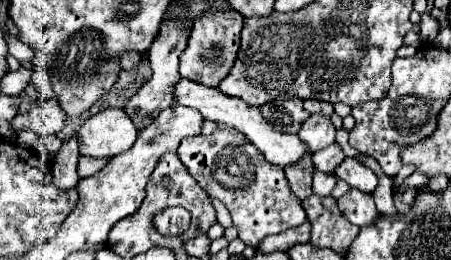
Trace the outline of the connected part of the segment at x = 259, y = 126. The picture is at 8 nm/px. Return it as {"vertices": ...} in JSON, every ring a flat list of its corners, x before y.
{"vertices":[[181,79,181,81,175,85,175,89,173,89,173,97,175,97,175,103,177,103,177,105,197,109,205,119,211,119,211,121,215,121,215,123,219,123,219,125,227,125,227,127,233,127,233,129,241,131,241,133,267,157,267,161,273,163,273,165,281,165,281,167,295,165,295,163,299,163,305,155,311,155,311,151,307,149,307,145,303,145,303,141,299,141,297,135,285,135,285,133,275,131,275,129,263,119,259,107,247,105,245,101,241,101,241,99,237,99,237,97,223,95,219,89,211,89,211,87,199,85,199,83,195,83,195,81]]}

